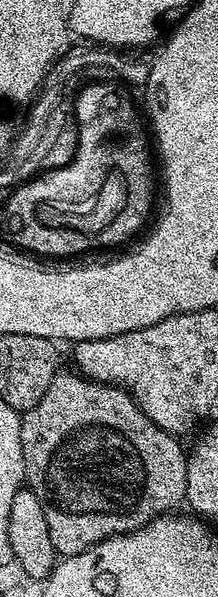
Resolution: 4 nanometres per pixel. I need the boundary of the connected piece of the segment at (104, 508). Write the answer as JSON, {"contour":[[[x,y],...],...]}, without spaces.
{"contour":[[[57,371],[50,380],[50,385],[46,388],[46,393],[42,396],[41,401],[34,408],[24,411],[20,419],[26,485],[27,488],[34,491],[34,495],[38,495],[38,503],[42,503],[42,511],[46,511],[46,523],[50,527],[50,543],[61,558],[78,555],[82,551],[94,547],[99,541],[104,541],[107,537],[116,537],[119,533],[133,533],[135,529],[142,528],[156,517],[163,517],[169,511],[175,510],[172,509],[175,505],[183,506],[187,495],[187,459],[189,454],[186,452],[185,446],[180,446],[176,442],[179,440],[173,434],[162,431],[162,427],[154,424],[136,406],[136,400],[124,389],[114,385],[101,385],[99,381],[93,381],[91,377],[83,376],[76,371],[71,372]]]}

